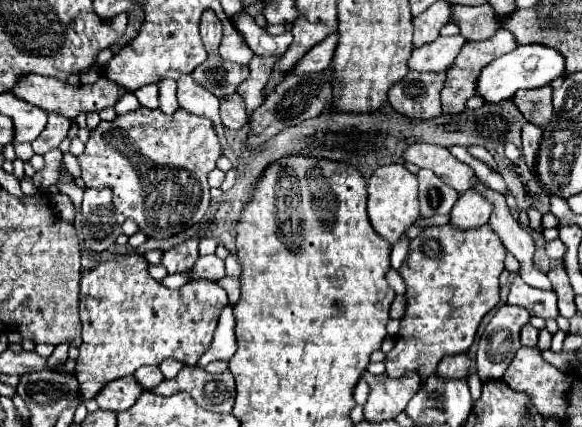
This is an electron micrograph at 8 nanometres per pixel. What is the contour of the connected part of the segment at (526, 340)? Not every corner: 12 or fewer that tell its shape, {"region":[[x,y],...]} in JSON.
{"region":[[531,324],[521,328],[521,344],[537,346],[537,328]]}

